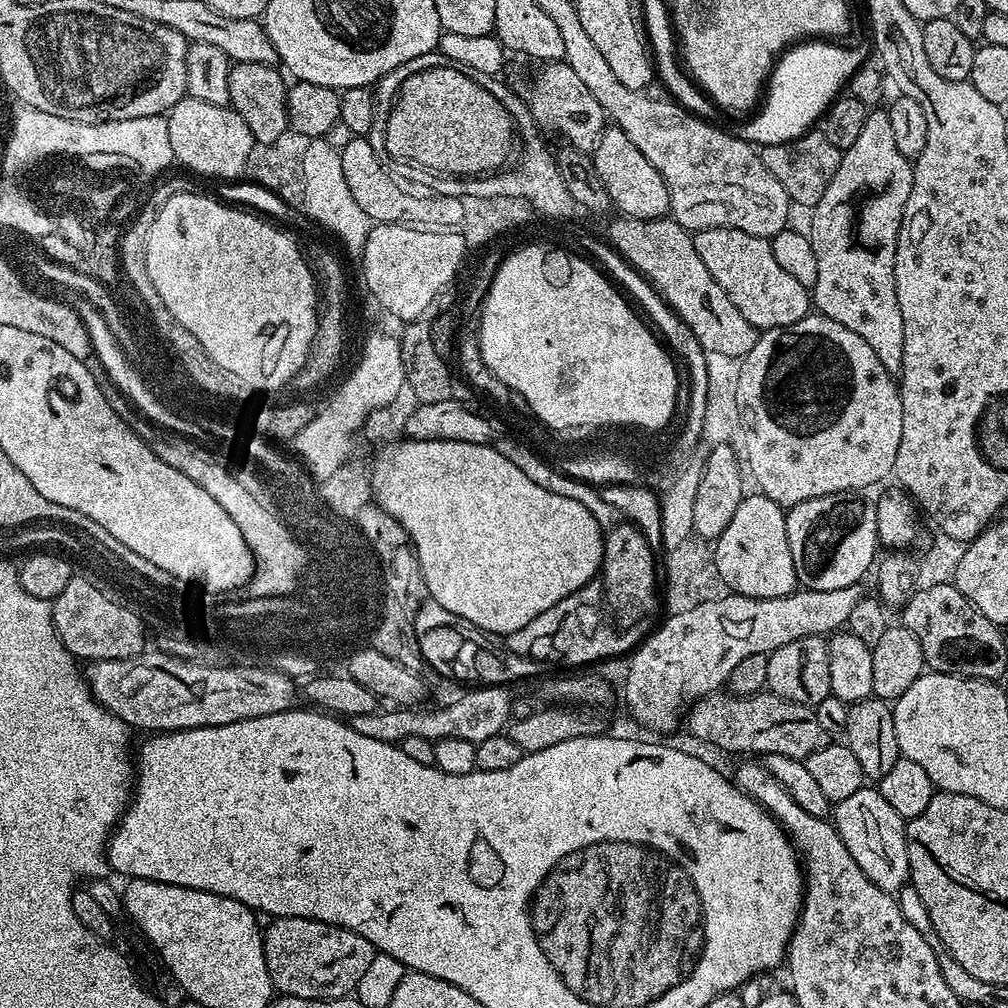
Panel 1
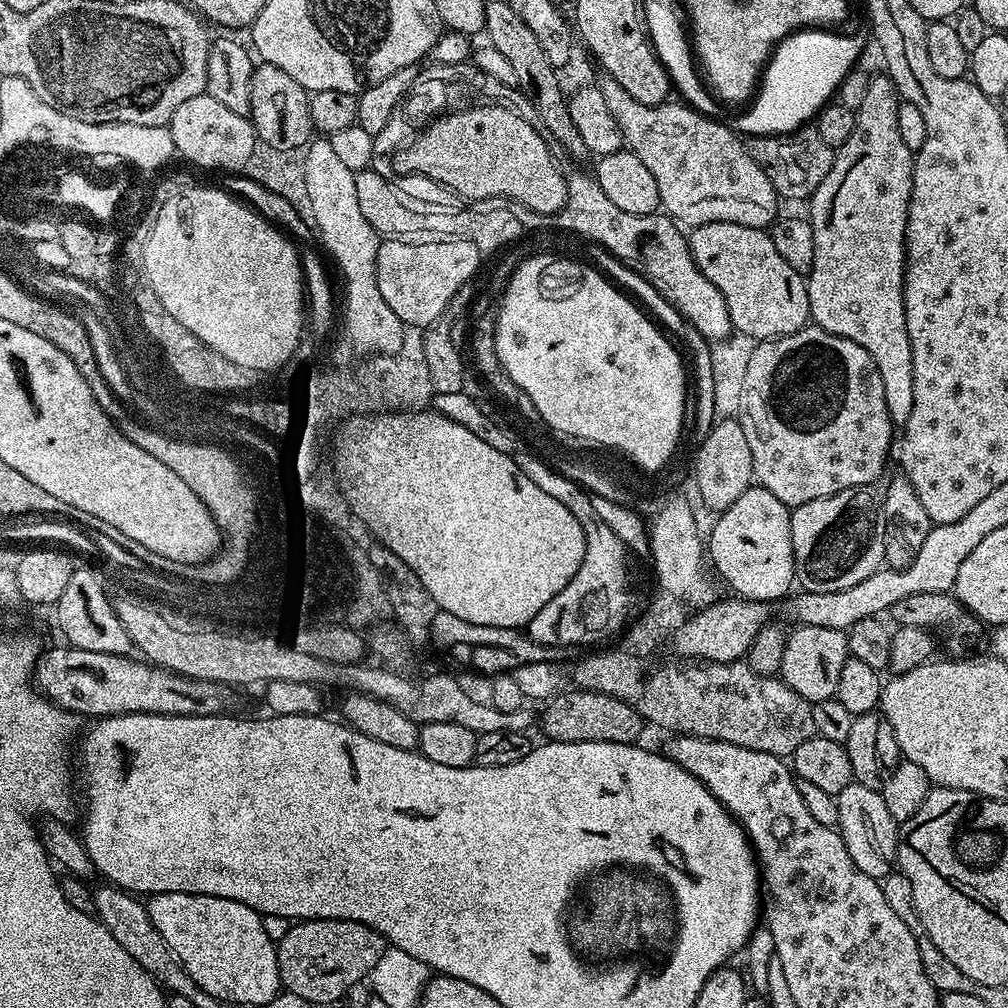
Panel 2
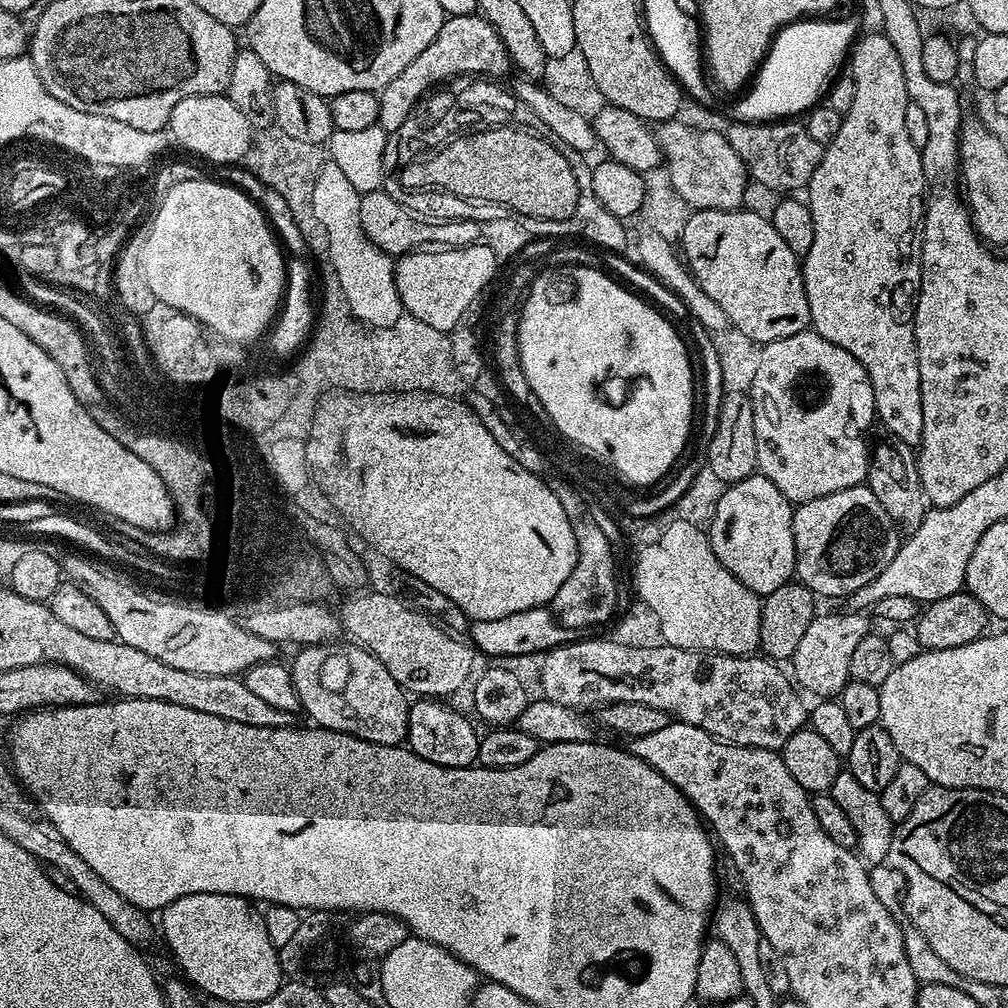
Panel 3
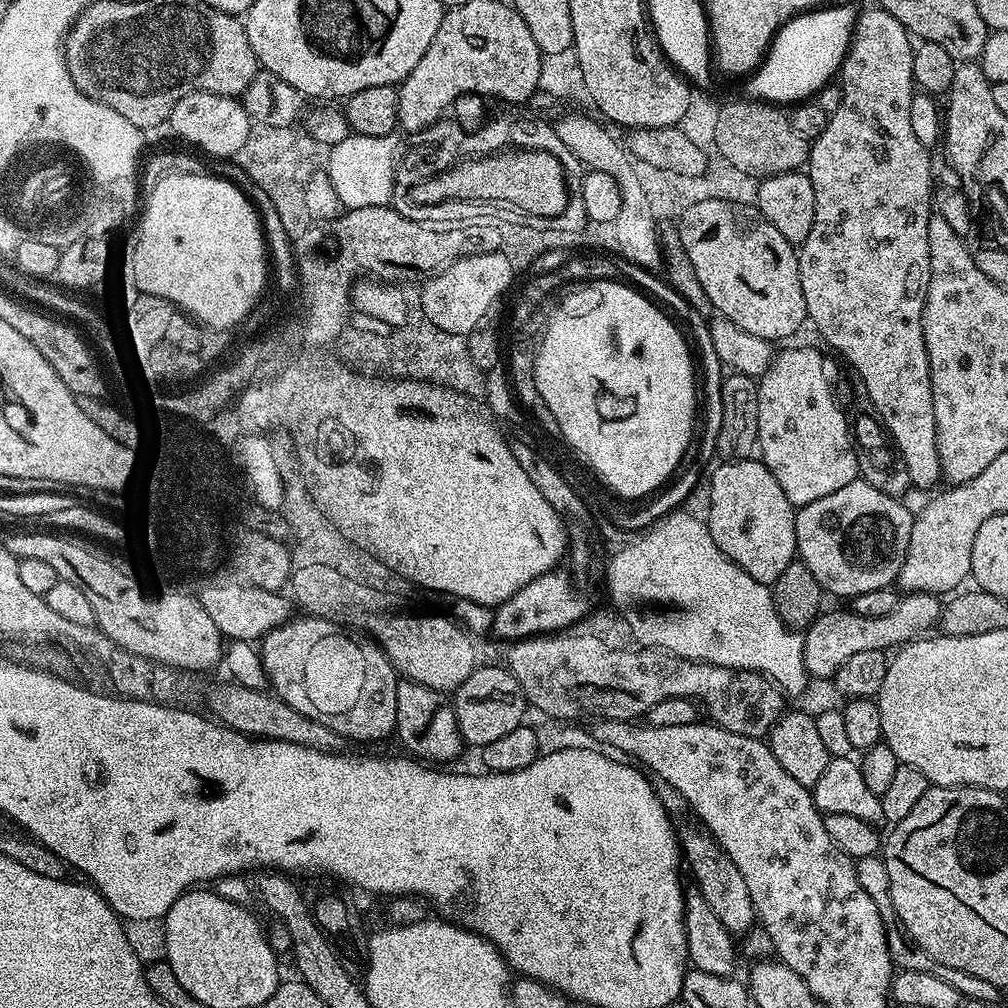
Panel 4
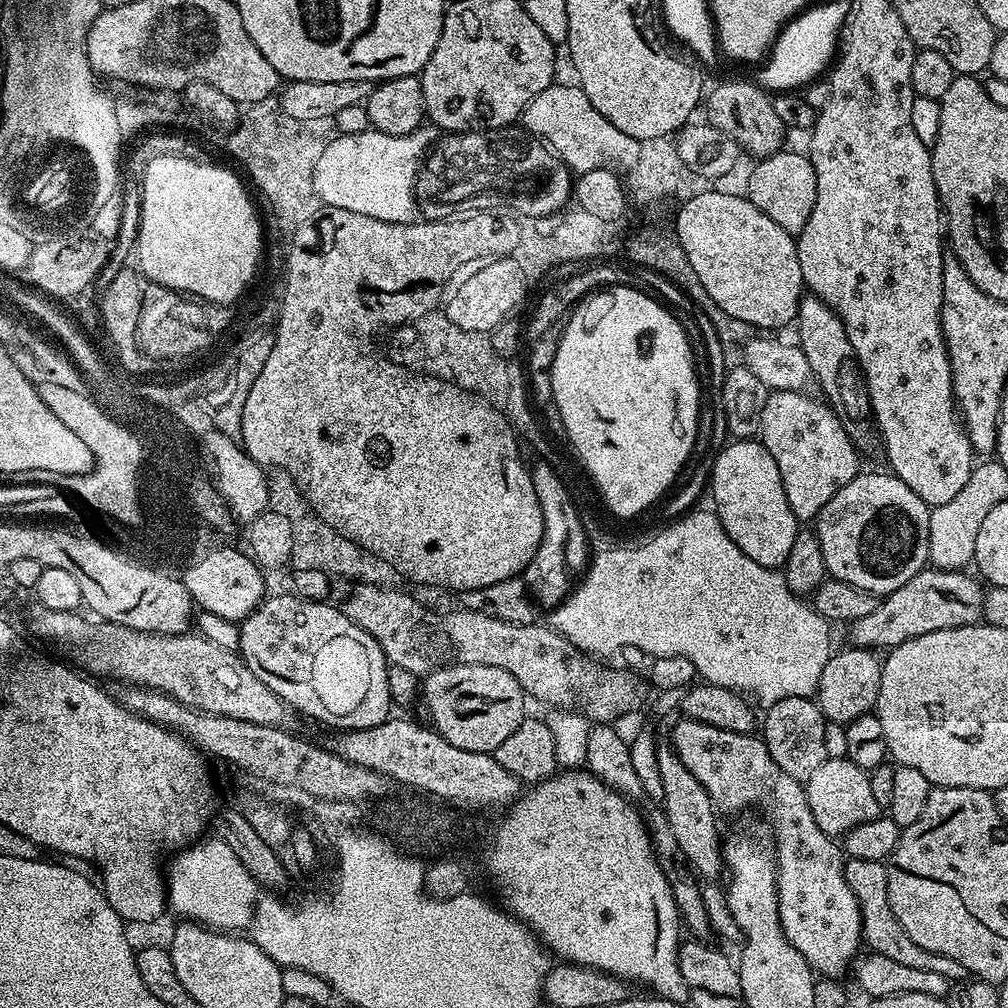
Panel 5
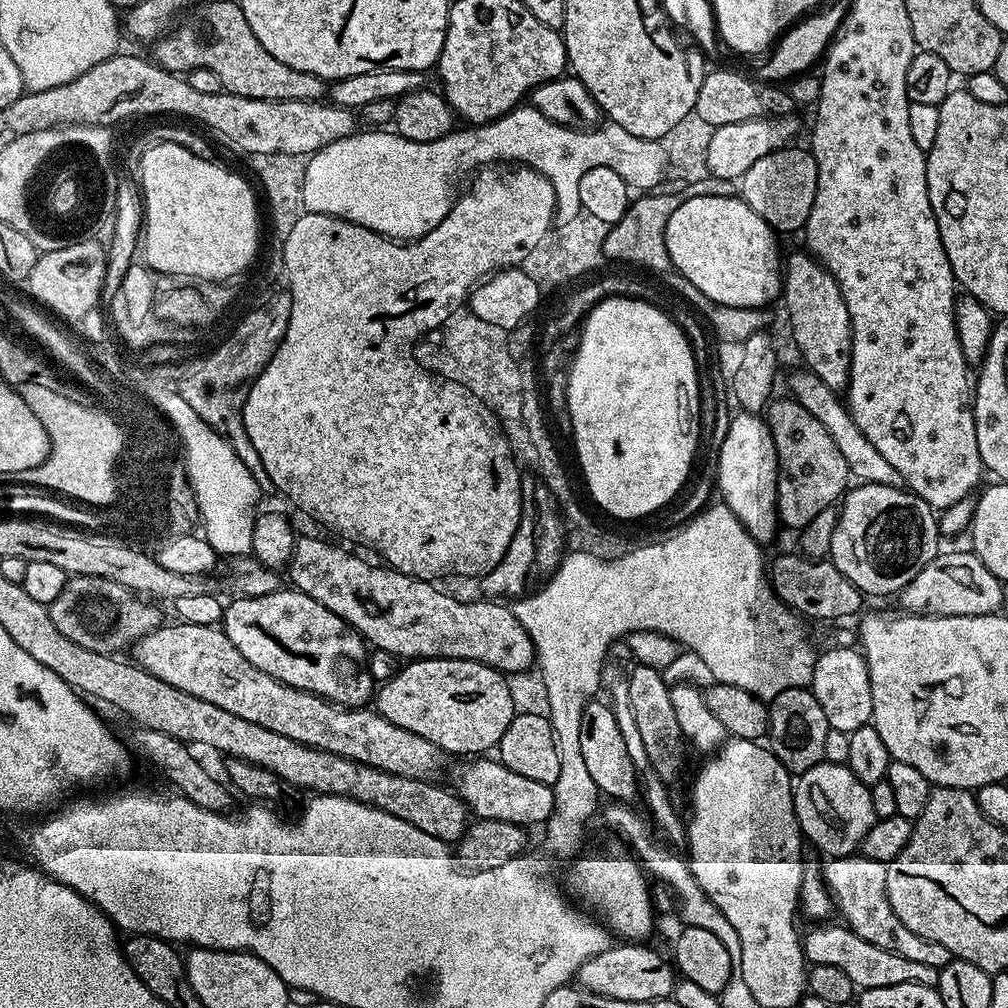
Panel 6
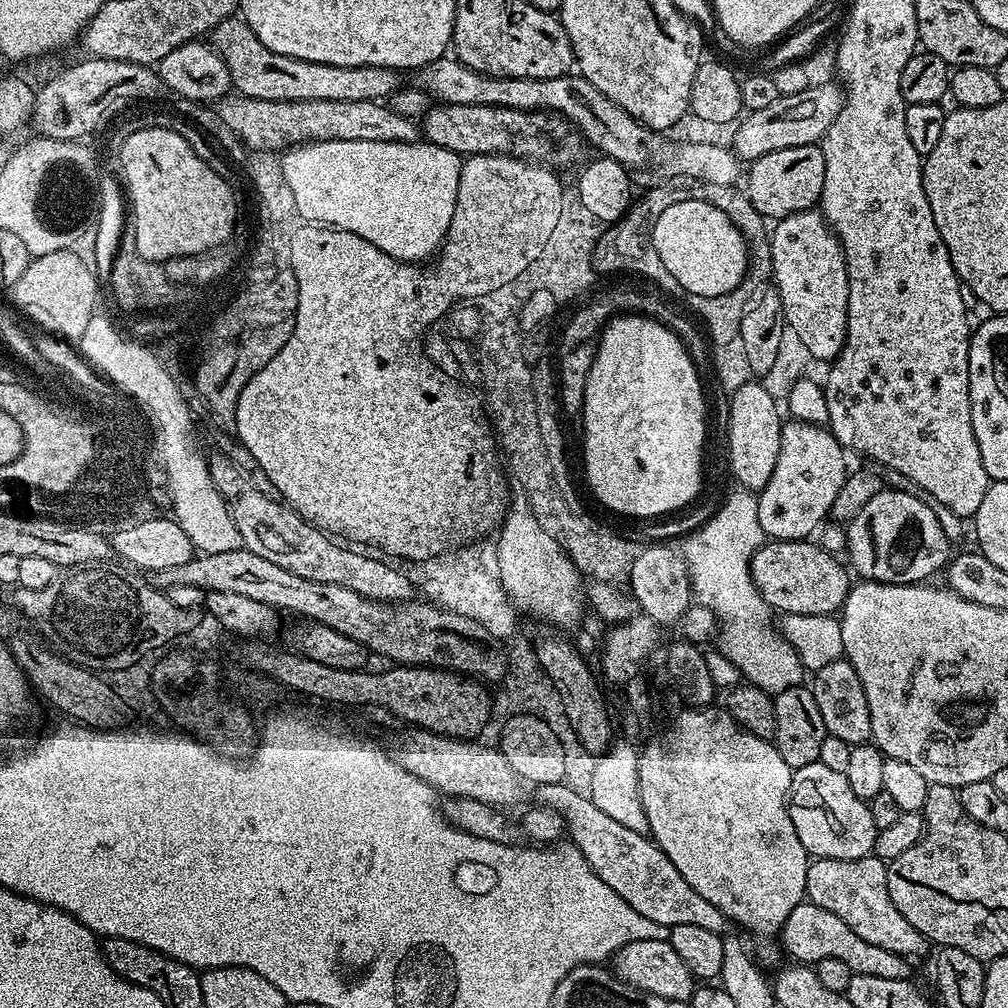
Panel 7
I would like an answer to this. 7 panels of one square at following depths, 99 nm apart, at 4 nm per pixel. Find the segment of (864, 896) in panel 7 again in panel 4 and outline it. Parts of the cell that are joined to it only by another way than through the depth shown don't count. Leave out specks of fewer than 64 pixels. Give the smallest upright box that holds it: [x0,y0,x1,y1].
[855,855,1002,1002]

